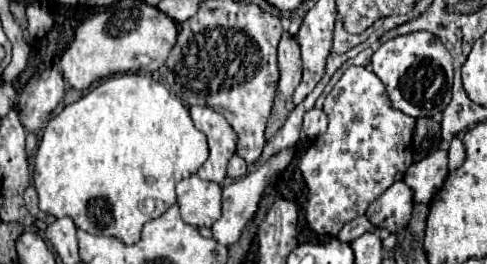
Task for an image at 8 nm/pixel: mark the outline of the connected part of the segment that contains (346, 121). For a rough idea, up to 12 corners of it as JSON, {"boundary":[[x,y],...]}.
{"boundary":[[368,67],[300,157],[306,221],[338,235],[412,165],[416,119]]}

